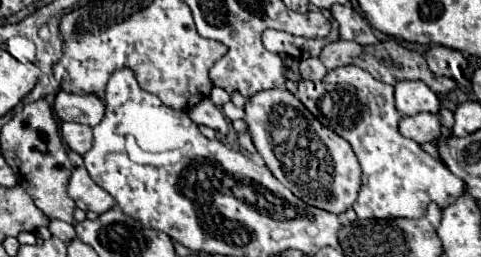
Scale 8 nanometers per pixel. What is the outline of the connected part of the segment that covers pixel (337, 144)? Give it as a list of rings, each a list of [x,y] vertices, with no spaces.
[[[267,89],[255,93],[245,103],[245,123],[253,145],[263,157],[267,169],[307,205],[343,213],[359,193],[361,165],[343,137],[327,129],[317,117],[287,89]]]

